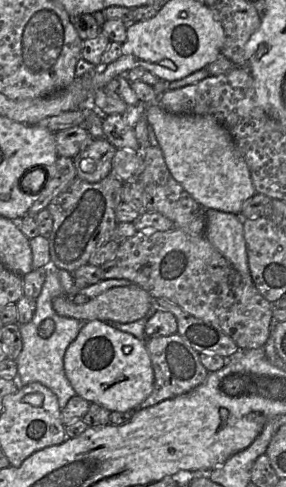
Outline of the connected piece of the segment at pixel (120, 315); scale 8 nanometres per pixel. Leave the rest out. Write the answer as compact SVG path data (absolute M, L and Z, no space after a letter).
M131 284L109 289L83 305L74 304L67 296L54 298L52 305L58 315L82 322L99 320L131 323L152 311L152 300L147 291L137 284Z

